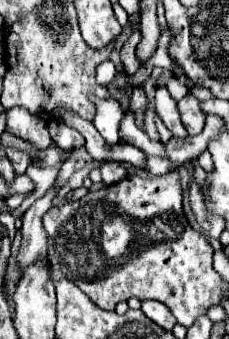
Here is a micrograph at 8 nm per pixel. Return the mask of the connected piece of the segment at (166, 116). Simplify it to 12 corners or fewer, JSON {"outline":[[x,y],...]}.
{"outline":[[157,87],[155,111],[175,137],[187,131],[167,87]]}

